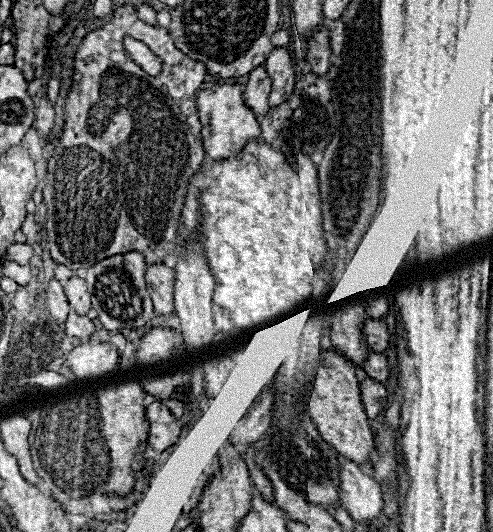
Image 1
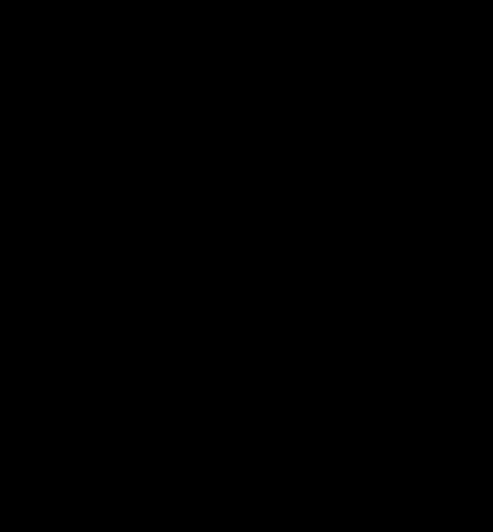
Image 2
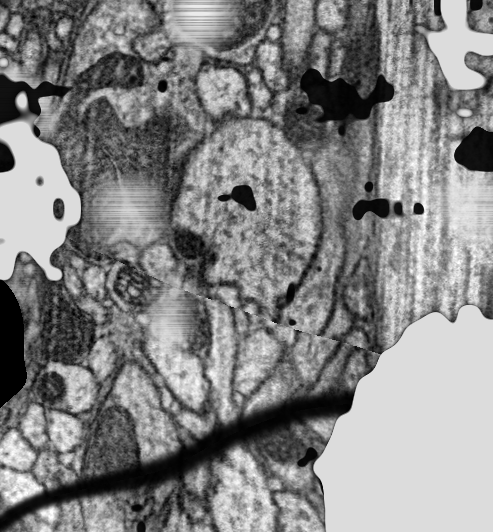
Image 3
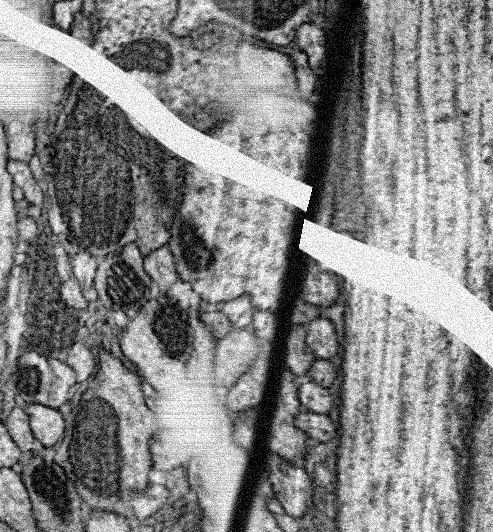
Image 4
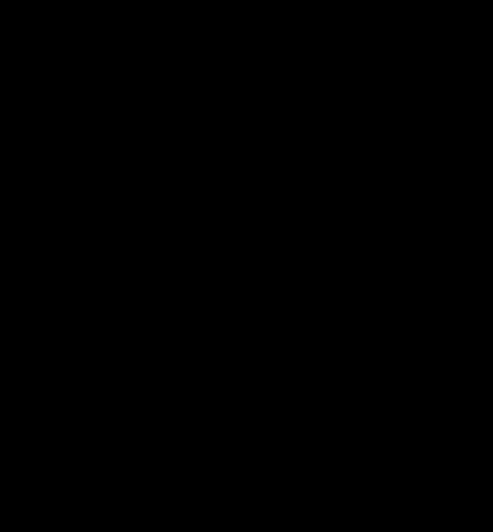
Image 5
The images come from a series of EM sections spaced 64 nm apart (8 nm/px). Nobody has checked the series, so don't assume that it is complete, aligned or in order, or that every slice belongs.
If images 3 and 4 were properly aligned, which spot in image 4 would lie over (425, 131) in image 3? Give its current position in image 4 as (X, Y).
(421, 107)

